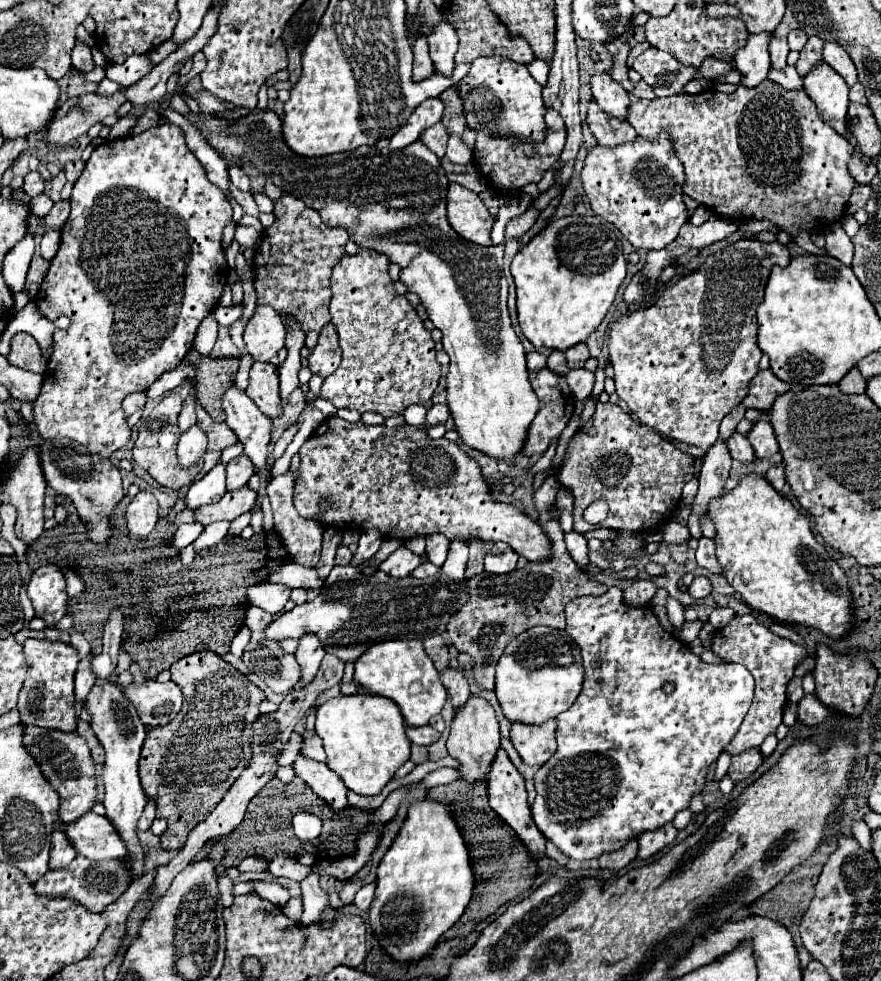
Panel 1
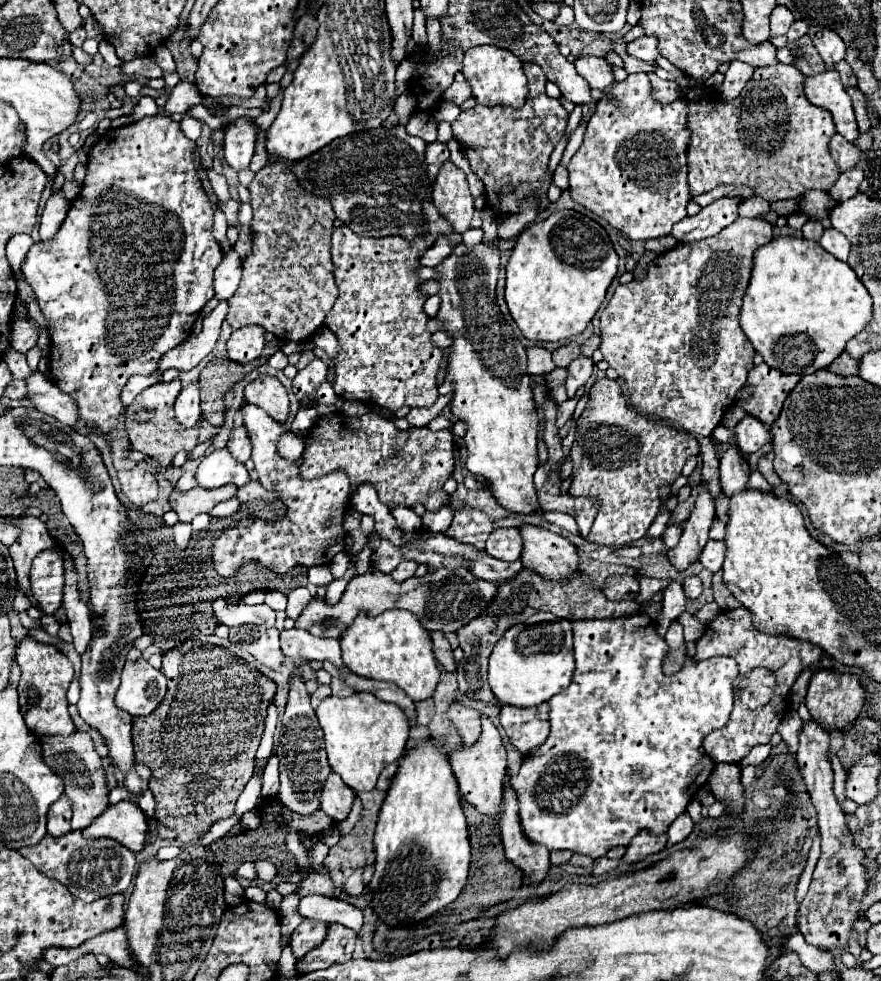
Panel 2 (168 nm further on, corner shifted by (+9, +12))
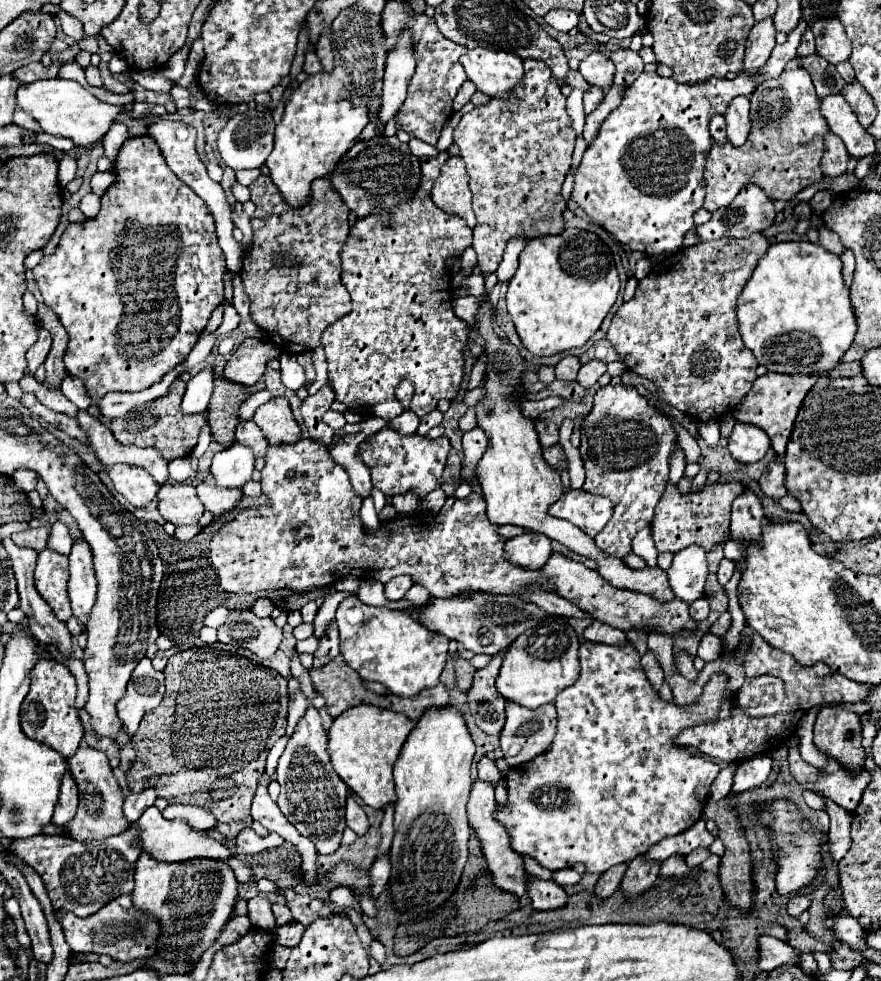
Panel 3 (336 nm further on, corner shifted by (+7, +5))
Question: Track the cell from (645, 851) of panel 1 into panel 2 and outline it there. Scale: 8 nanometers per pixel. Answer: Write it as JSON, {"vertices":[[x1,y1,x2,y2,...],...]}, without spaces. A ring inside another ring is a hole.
{"vertices":[[649,832,637,834,637,838,633,838,633,842,627,846,623,860,627,864,635,864,635,862,647,858,649,854,661,852,665,848,665,844,667,844,667,834,659,834,659,836,653,836]]}

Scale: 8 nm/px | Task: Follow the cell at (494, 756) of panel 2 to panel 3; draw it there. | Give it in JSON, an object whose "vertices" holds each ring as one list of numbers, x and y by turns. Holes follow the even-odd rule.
{"vertices":[[475,779,473,787,471,787,471,797,467,803,467,815,469,815,469,823,471,827,477,831,479,839,481,839,481,847,483,853,487,857,487,865,489,871,493,875,493,883,497,887,501,887,503,891,515,893,517,897,525,895,525,881,527,881,527,873,523,869,523,859,521,855,517,855,511,849,511,837,507,833,507,829,503,829,503,825,499,825,499,821,495,819,495,811,497,811,497,801,495,801,495,785,483,781,483,779]]}

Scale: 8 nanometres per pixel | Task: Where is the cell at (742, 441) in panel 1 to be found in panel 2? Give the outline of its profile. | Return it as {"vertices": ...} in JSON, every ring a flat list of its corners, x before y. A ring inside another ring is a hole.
{"vertices":[[731,446,725,456,721,458,719,464,719,474,721,474,721,486,727,498,731,498,735,492,743,492,747,490,747,482,749,482,749,474,751,470,747,466,743,466,745,462,741,462,743,456,737,450,737,446]]}

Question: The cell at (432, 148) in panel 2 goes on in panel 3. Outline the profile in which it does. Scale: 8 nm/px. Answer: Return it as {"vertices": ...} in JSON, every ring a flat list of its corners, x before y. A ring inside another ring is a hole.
{"vertices":[[447,151,439,153,437,157,423,157,421,187,415,197,395,207,387,217,373,215,357,219,341,249,341,281,351,295,353,309,323,331,321,345,325,347,329,383,333,385,337,401,363,417,381,417,389,421,401,415,405,405,395,397,395,389,403,379,411,381,415,387,409,409,417,417,425,417,437,407,439,399,453,399,463,379,463,351,469,329,465,321,455,317,451,309,453,285,451,273,445,269,445,259,451,255,461,255,471,245,471,229,457,215,441,211,431,199,431,187,447,159]]}

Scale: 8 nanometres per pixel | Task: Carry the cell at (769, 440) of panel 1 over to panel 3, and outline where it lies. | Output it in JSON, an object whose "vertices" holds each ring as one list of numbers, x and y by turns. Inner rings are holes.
{"vertices":[[735,423,729,437,729,453,739,463,757,463,771,447,763,429,747,423]]}

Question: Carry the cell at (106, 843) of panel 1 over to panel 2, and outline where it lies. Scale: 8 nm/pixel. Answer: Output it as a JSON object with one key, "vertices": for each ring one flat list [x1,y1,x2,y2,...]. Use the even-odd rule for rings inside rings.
{"vertices":[[119,802,109,806,87,830,83,830,85,838,113,838,127,846,133,852,141,852,145,848,147,836,147,816,135,802]]}

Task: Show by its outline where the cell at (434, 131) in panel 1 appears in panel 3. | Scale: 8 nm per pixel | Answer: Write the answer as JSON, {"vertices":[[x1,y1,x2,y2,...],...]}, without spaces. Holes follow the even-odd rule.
{"vertices":[[411,137,411,141,409,141,409,149,411,149,411,153,417,155,417,157,425,157,425,155,435,157,435,155,439,153,435,145,425,145,425,143,421,143,417,137]]}

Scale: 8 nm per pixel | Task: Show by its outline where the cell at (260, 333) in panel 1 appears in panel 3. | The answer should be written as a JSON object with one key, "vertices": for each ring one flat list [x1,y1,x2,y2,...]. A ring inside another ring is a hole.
{"vertices":[[245,339,223,367,223,377,241,385,253,385,267,369,267,361,277,357,277,349,261,339]]}

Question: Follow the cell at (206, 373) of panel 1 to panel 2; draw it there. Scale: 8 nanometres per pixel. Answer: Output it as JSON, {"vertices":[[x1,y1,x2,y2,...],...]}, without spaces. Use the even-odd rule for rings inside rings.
{"vertices":[[275,339,266,342,260,358,251,364,237,364,225,360,211,360,199,376,201,382,201,414,203,418,213,426,223,426,225,422,225,402,223,396,227,390,231,390,239,380,243,380,253,368,257,368,262,360,267,360,276,351,280,350,282,342]]}

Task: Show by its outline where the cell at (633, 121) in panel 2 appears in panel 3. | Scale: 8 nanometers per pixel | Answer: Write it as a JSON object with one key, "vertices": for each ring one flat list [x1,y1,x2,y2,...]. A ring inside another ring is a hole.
{"vertices":[[801,21,789,35,783,45,775,45,767,65,763,65,763,73,759,77,747,77,747,73,739,73,735,79,715,79,711,77,705,83,681,85,673,79,663,79,657,73,641,73,625,91,623,101,617,109,613,109,603,121,595,141,583,153,581,165,575,175,575,187,571,199,605,231,609,231,619,243,629,245,633,251,641,251,645,255,655,253,673,253,681,247,683,235,695,227,693,213,701,209,705,197,703,169,705,155,711,149,709,135,709,119,715,113,725,113,729,101,735,95,751,95,761,83,779,77,785,69,787,61,797,57,797,47,807,23]]}

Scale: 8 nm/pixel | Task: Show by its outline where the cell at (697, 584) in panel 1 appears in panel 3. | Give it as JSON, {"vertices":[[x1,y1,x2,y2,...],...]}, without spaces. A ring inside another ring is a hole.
{"vertices":[[699,597,699,601,693,601,689,605,689,613,693,619,705,619,709,615,709,603,705,597]]}

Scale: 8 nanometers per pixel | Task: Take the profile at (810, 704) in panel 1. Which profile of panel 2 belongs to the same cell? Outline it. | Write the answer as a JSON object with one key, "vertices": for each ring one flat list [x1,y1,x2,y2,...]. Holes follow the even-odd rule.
{"vertices":[[815,722,805,724,801,732,801,744,797,752,797,764,801,776,805,780,811,802,817,810,819,830,821,830,821,858,815,866,811,888,805,900,799,906,797,926,805,936,805,942,817,948,843,948,853,932,853,924,859,918,861,898,865,896,865,868,861,866,861,850,853,844,853,836,849,836,849,828,845,822,845,814,837,804,833,794,833,768,827,758,829,754,829,732,821,730]]}

